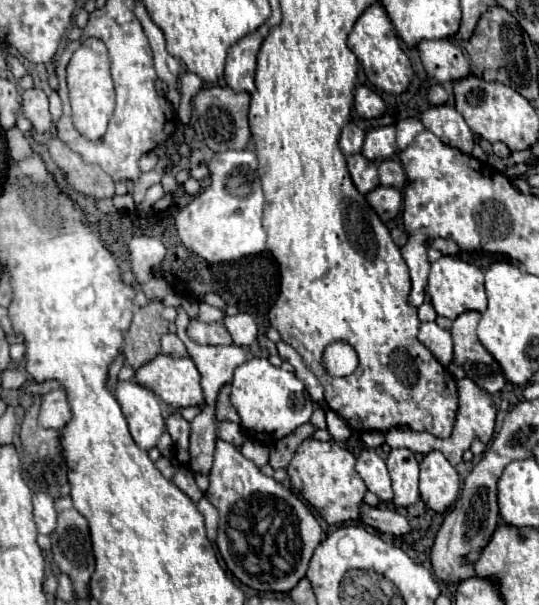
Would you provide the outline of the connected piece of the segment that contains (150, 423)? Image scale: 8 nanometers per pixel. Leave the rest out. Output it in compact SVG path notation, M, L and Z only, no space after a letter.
M118 381L114 397L128 421L132 439L142 451L156 447L164 433L164 419L158 397L136 381Z

